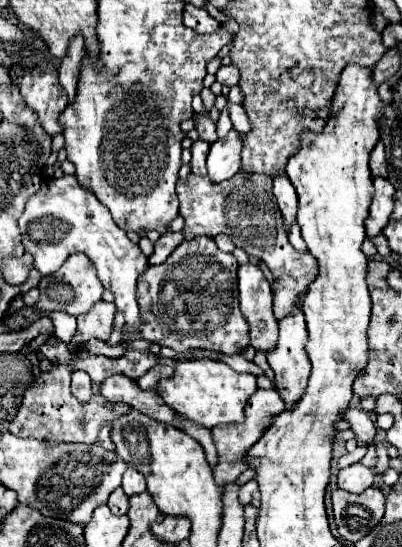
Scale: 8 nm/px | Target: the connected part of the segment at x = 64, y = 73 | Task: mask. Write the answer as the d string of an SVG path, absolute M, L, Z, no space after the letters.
M76 36L68 48L66 58L60 62L60 68L58 68L60 86L66 90L70 102L74 102L74 98L76 98L82 60L84 60L84 40L82 40L82 36Z

